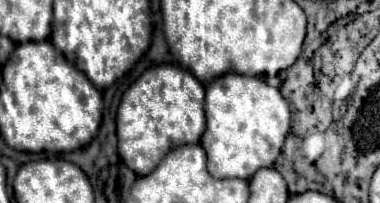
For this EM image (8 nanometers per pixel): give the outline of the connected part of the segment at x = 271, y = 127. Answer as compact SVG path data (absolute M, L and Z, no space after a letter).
M229 71L207 83L205 91L207 129L201 145L207 153L209 173L217 179L249 179L261 167L273 167L291 129L291 109L279 89L267 85L262 76L247 77Z

